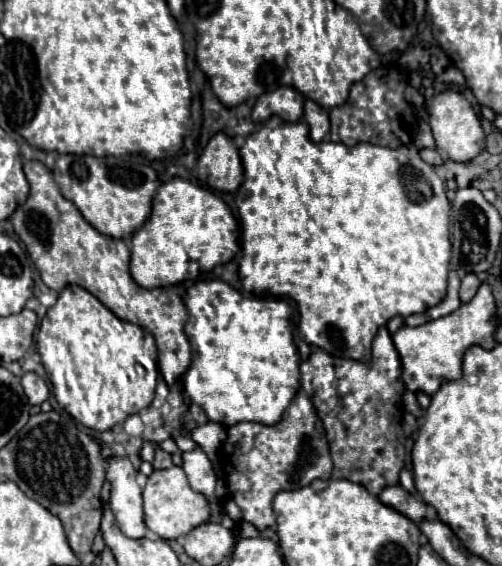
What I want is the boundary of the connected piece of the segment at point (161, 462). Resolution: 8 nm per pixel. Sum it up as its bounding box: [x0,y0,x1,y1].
[153,446,173,470]

